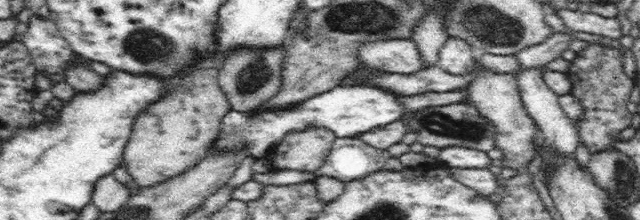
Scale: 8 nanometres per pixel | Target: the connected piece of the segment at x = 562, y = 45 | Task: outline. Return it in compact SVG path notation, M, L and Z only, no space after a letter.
M553 33L540 44L533 45L516 52L520 70L527 68L546 68L545 65L568 48L573 40L569 33Z

